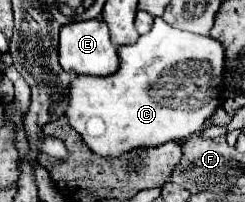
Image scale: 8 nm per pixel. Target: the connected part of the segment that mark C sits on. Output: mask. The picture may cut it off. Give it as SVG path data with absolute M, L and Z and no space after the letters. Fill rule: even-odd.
M156 18L148 34L142 34L134 44L118 46L118 56L120 68L114 76L76 76L70 88L70 106L66 116L70 126L82 134L92 152L100 156L120 156L130 148L160 146L170 140L178 142L200 132L204 124L208 124L210 116L218 110L226 62L226 48L222 48L218 40L170 28L170 24L166 24L162 18Z

